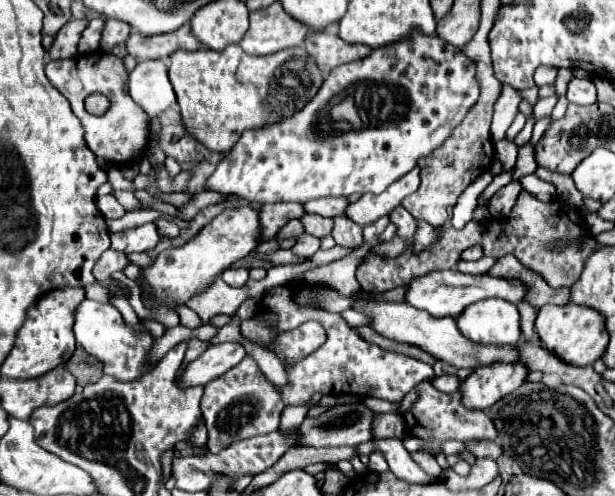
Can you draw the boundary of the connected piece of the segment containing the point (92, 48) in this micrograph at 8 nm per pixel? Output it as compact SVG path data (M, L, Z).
M94 18L88 22L86 30L82 32L80 44L78 44L78 54L92 54L100 50L102 28L104 28L104 18Z

